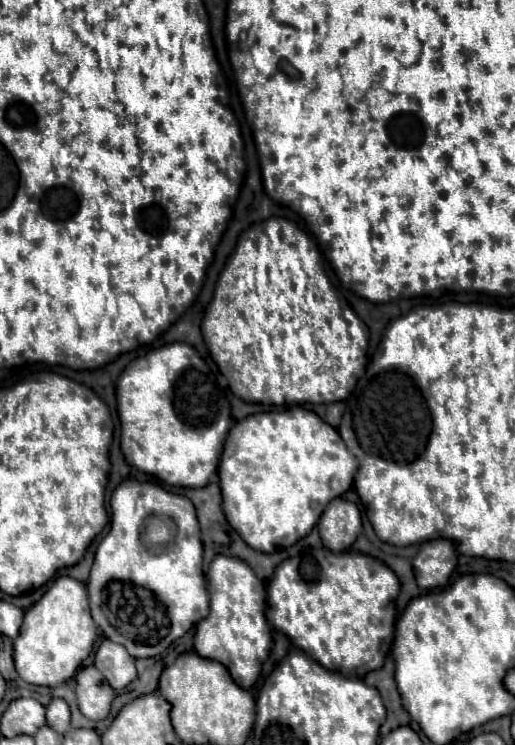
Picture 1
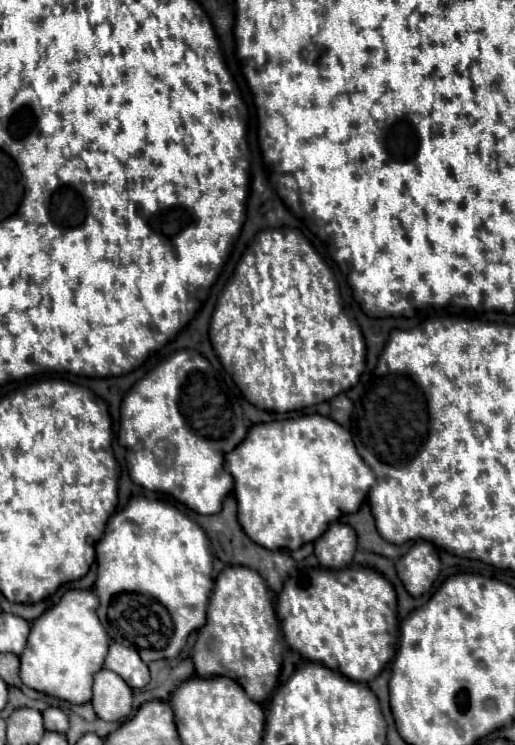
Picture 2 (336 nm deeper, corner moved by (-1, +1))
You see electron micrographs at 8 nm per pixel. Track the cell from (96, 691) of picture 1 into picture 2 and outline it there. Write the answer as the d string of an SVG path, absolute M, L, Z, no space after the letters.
M101 668L93 676L91 704L101 720L115 722L127 718L131 714L131 702L133 702L133 692L123 682L121 676L105 668Z

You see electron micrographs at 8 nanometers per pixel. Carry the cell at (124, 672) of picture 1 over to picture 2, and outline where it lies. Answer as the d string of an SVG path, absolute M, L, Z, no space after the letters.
M111 644L109 654L105 658L105 668L119 674L129 688L143 688L149 682L147 664L139 658L135 648L123 644Z

